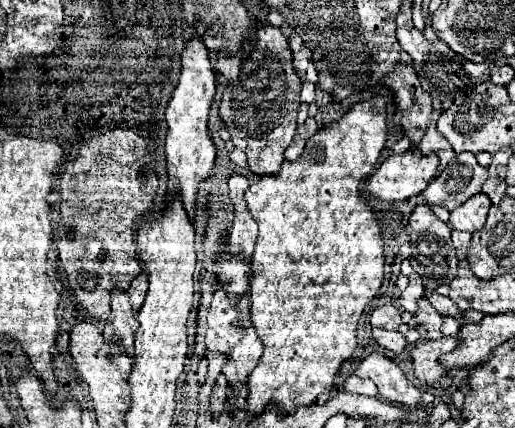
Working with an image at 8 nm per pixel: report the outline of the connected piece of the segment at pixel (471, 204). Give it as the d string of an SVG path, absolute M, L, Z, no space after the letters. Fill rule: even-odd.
M478 192L476 196L472 196L462 206L450 212L450 226L454 230L466 230L466 232L482 230L490 206L492 206L490 198L484 192Z

